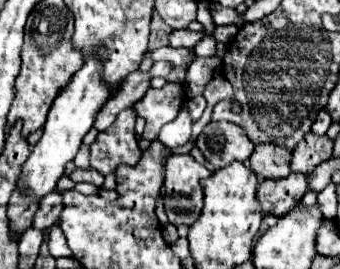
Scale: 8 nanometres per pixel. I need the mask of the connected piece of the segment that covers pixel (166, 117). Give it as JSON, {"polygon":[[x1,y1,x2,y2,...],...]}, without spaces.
{"polygon":[[167,82,161,90,149,88,147,94,133,106,135,112,147,120,145,124,145,140,157,140,159,130,175,120,179,110,183,108,187,96,185,86,179,82]]}

